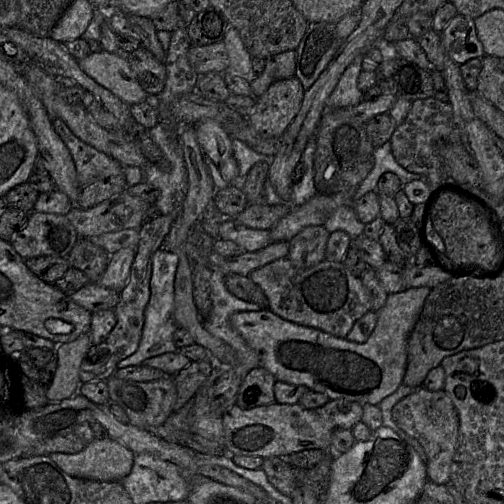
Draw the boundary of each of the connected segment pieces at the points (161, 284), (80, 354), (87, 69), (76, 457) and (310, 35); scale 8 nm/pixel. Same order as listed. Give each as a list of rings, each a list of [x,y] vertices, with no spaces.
[[[158,249],[153,254],[150,298],[144,313],[145,321],[141,340],[135,352],[117,364],[118,369],[142,365],[144,360],[148,358],[178,350],[173,341],[173,334],[179,328],[174,319],[174,279],[179,261],[178,257],[177,253],[165,249]]]
[[[86,332],[53,350],[57,357],[56,373],[51,384],[44,386],[49,402],[69,399],[78,391],[82,384],[79,378],[80,365],[91,346],[90,332]]]
[[[90,53],[77,64],[83,73],[128,105],[150,99],[135,79],[124,54]]]
[[[94,438],[75,454],[48,455],[58,467],[71,477],[95,481],[121,481],[132,470],[135,453],[111,439]]]
[[[309,23],[307,30],[296,49],[295,77],[304,90],[311,88],[328,67],[341,47],[335,24]]]

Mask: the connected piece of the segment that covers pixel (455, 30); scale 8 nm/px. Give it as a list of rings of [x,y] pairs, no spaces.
[[[457,14],[439,35],[449,57],[458,65],[485,56],[474,20],[469,16]]]

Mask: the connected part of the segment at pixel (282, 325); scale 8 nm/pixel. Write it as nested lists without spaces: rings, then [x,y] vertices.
[[[421,286],[388,294],[384,306],[377,312],[375,328],[364,343],[350,342],[317,328],[296,324],[269,309],[235,312],[230,317],[230,323],[258,353],[260,366],[267,369],[276,380],[306,386],[310,391],[327,395],[330,400],[344,399],[361,405],[378,405],[384,398],[393,394],[403,382],[407,368],[408,339],[430,292],[431,288]]]

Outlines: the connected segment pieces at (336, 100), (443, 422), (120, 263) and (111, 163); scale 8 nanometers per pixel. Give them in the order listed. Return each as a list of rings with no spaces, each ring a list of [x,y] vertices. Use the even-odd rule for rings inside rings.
[[[358,55],[341,75],[337,86],[326,102],[327,109],[346,108],[359,104],[363,92],[358,89],[357,82],[362,70],[362,62],[366,55]]]
[[[421,386],[393,406],[392,419],[398,428],[415,438],[424,448],[428,458],[428,480],[439,485],[450,483],[450,467],[458,440],[459,418],[444,390],[432,392]]]
[[[126,247],[110,255],[109,263],[98,284],[120,293],[127,284],[136,248]]]
[[[51,117],[51,123],[70,152],[80,188],[123,172],[124,167],[117,160],[80,140],[60,118]]]

